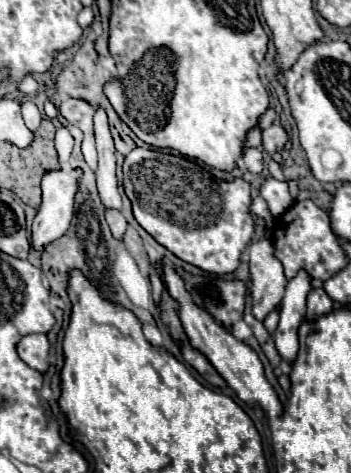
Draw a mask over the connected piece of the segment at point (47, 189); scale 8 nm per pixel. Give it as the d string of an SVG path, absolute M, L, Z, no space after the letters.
M52 170L42 178L42 204L32 224L32 246L44 250L46 244L62 238L74 216L74 194L80 170Z

